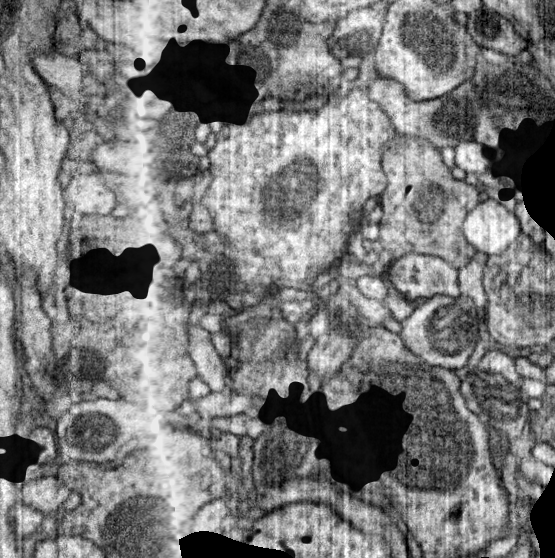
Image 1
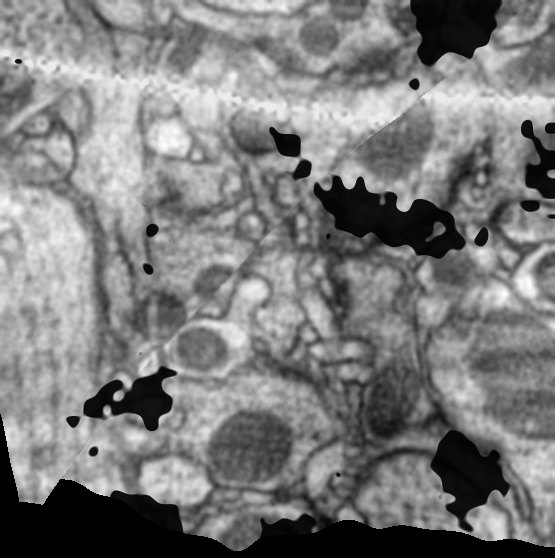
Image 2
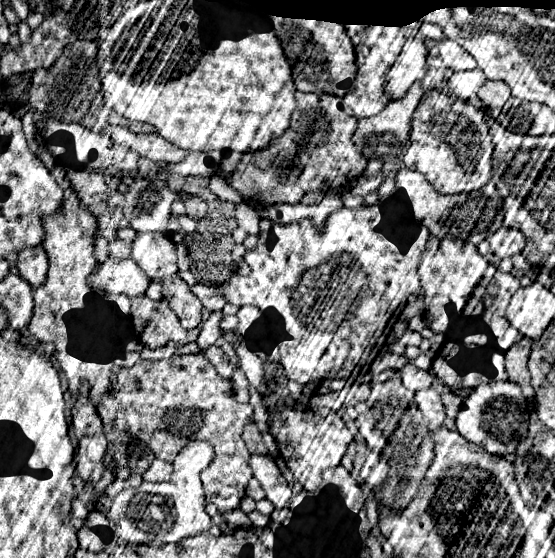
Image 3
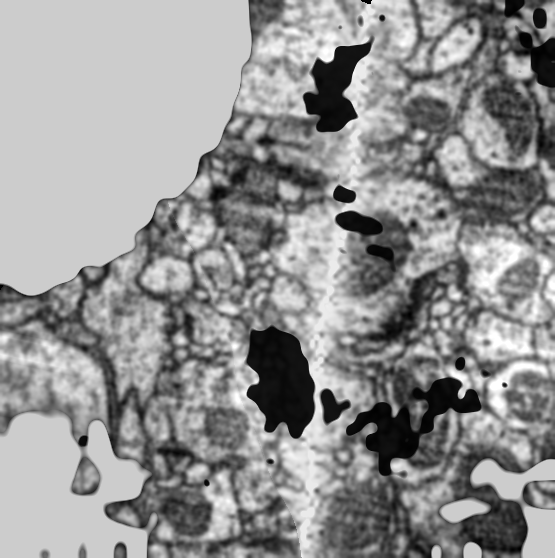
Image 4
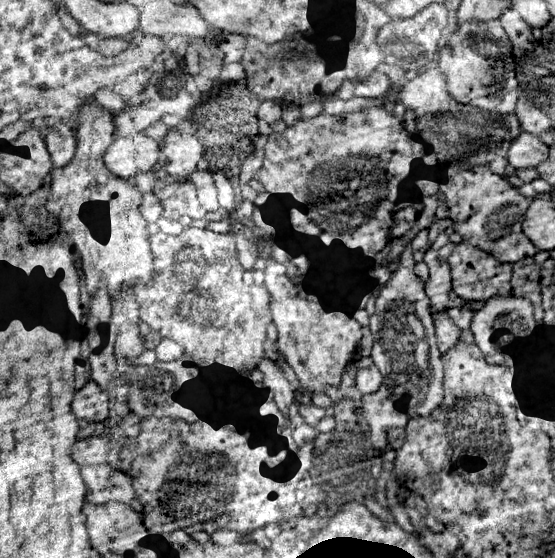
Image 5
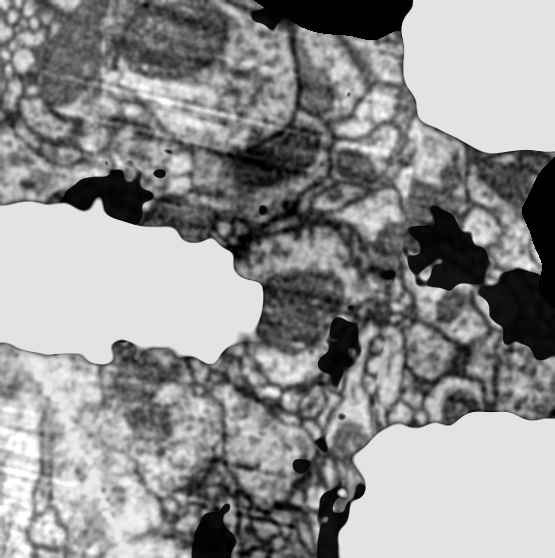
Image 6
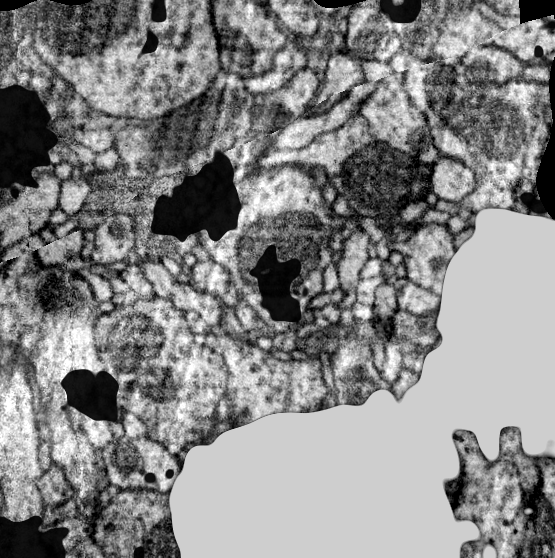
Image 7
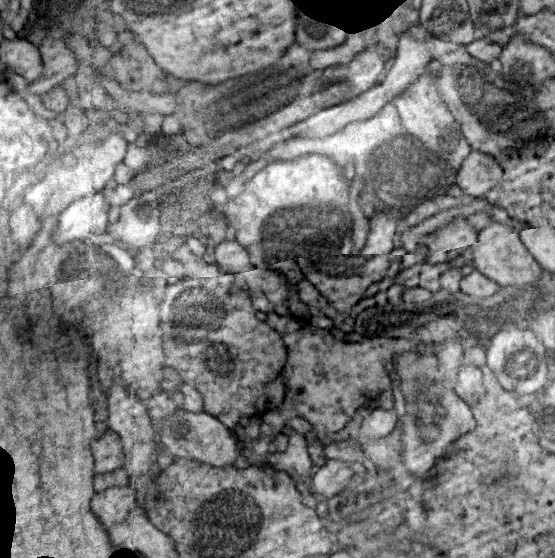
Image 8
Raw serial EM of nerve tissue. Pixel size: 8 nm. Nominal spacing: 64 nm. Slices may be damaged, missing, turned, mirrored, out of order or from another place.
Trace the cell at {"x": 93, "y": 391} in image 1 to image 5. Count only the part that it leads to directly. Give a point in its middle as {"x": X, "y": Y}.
{"x": 170, "y": 350}

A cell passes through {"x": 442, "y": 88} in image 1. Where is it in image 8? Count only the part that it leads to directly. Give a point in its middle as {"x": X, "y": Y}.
{"x": 424, "y": 114}

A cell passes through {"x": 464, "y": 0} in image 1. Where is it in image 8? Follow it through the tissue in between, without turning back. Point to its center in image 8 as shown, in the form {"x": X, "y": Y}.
{"x": 485, "y": 51}

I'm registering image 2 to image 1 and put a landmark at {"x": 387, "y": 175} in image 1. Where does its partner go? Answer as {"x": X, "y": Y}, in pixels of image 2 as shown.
{"x": 495, "y": 118}

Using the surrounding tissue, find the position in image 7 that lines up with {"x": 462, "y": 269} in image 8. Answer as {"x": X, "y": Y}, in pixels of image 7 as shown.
{"x": 398, "y": 281}

